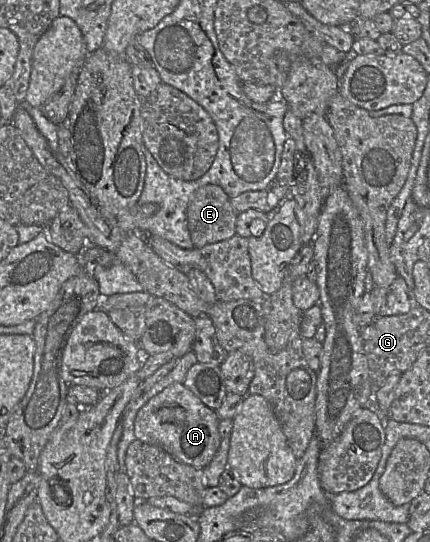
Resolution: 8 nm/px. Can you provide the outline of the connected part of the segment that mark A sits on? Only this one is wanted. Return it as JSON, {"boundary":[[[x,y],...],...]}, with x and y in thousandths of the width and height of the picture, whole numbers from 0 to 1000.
{"boundary":[[[402,707],[323,755],[312,777],[312,803],[335,817],[377,827],[423,854],[477,863],[516,814],[509,775],[502,758],[481,751],[426,707]]]}

